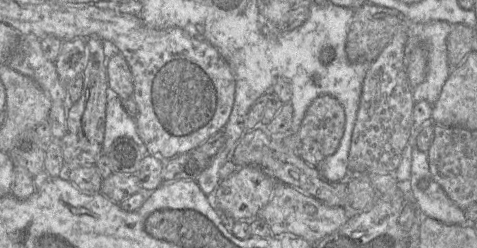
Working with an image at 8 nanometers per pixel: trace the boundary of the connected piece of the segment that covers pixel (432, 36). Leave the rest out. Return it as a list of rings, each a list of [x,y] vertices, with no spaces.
[[[445,21],[408,24],[408,43],[419,43],[427,52],[427,71],[422,83],[412,89],[415,102],[425,100],[434,105],[448,79],[451,66],[448,62],[446,41],[452,25]]]

